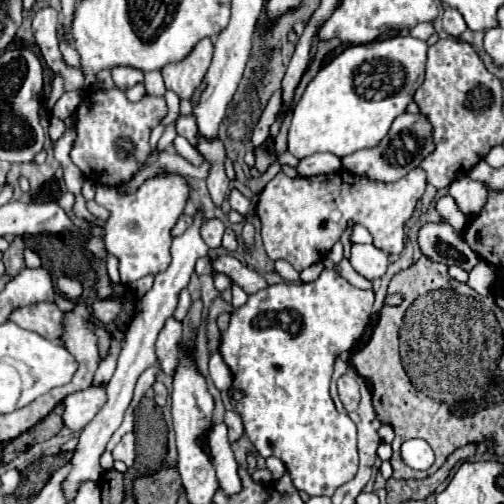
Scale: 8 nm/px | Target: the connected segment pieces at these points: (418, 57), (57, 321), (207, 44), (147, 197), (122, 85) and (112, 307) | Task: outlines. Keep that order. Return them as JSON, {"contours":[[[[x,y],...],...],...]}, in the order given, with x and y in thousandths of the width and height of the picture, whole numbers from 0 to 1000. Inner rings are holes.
{"contours":[[[[790,69],[760,83],[685,95],[673,111],[665,111],[649,131],[633,139],[633,147],[617,159],[605,187],[597,190],[573,254],[573,302],[593,317],[625,302],[657,302],[669,313],[685,313],[708,298],[744,294],[768,270],[780,238],[804,222],[827,175],[839,167],[843,119],[847,119],[847,83],[813,69]]],[[[81,599],[73,607],[50,607],[22,623],[22,635],[50,651],[81,663],[93,675],[117,679],[125,667],[125,619],[105,599]]],[[[403,75],[367,119],[331,127],[319,139],[331,179],[343,179],[355,194],[375,198],[383,183],[399,171],[399,155],[407,151],[419,115],[423,115],[423,83],[415,75]]],[[[315,349],[292,357],[268,385],[240,389],[224,369],[192,369],[188,401],[216,417],[208,444],[208,492],[236,516],[236,540],[244,563],[264,563],[292,544],[315,544],[339,520],[339,452],[363,425],[375,393],[375,369],[363,349]]],[[[236,131],[232,139],[220,139],[220,147],[224,147],[224,159],[228,159],[236,179],[252,179],[252,175],[284,163],[280,139],[248,139],[248,135]]],[[[220,591],[220,595],[192,595],[185,607],[181,607],[181,623],[188,635],[204,639],[204,643],[216,643],[232,631],[240,615],[240,603],[232,591]]]]}

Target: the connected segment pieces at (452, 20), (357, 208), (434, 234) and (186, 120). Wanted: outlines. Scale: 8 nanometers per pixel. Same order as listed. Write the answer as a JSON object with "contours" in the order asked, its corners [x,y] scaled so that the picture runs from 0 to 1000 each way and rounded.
{"contours":[[[[891,12],[883,16],[883,28],[879,28],[879,60],[891,71],[903,71],[903,75],[915,71],[927,60],[919,32],[903,16],[891,16]]],[[[677,333],[673,341],[617,353],[573,353],[554,341],[518,381],[510,425],[518,437],[518,468],[526,500],[538,516],[569,516],[585,536],[605,536],[645,516],[661,484],[673,480],[688,444],[716,444],[740,468],[740,488],[768,504],[796,504],[804,444],[819,429],[831,393],[847,369],[839,333],[815,337],[788,361],[744,361],[728,349],[704,349]]],[[[883,440],[839,448],[831,456],[831,488],[835,500],[863,520],[883,520],[887,528],[911,524],[911,532],[927,540],[935,540],[954,520],[954,512],[931,492],[919,468]]],[[[383,230],[351,234],[351,266],[367,270],[383,286],[383,274],[391,274],[391,250],[383,250]]]]}

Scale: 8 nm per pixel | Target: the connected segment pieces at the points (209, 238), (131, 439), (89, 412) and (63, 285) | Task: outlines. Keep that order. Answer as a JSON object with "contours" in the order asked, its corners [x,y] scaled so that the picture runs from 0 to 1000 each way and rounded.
{"contours":[[[[415,437],[415,440],[407,440],[407,448],[399,452],[399,468],[403,468],[403,476],[407,476],[407,484],[411,484],[415,492],[435,492],[435,488],[438,488],[442,460],[446,460],[446,448],[442,448],[442,440],[435,440],[435,437]]],[[[252,859],[240,869],[240,877],[228,885],[228,893],[222,895],[224,911],[242,915],[252,921],[252,927],[260,927],[268,915],[268,889],[270,871],[266,859]]],[[[181,766],[173,774],[149,778],[125,794],[129,802],[129,845],[145,857],[161,857],[188,821],[208,806],[212,782],[204,766]]],[[[121,548],[121,552],[113,556],[113,575],[117,575],[129,591],[137,591],[141,599],[153,595],[153,556],[141,556],[141,552],[133,552],[133,548]]]]}

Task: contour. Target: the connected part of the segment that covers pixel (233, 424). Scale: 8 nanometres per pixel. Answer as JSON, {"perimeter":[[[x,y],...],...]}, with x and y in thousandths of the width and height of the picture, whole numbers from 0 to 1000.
{"perimeter":[[[446,817],[446,841],[452,849],[452,871],[458,879],[484,861],[484,841],[470,817]]]}

